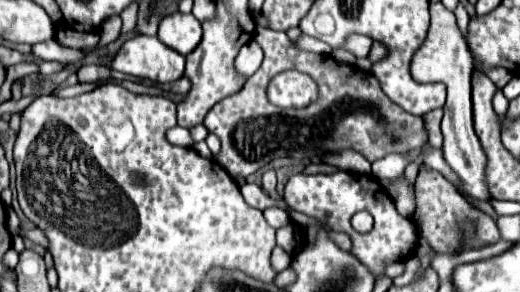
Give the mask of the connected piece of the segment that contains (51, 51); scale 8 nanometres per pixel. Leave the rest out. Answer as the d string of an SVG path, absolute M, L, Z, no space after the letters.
M49 40L49 42L43 42L43 44L35 44L31 52L35 56L43 58L43 60L55 60L55 62L63 62L63 64L65 62L77 62L83 56L79 50L65 48L57 40Z

